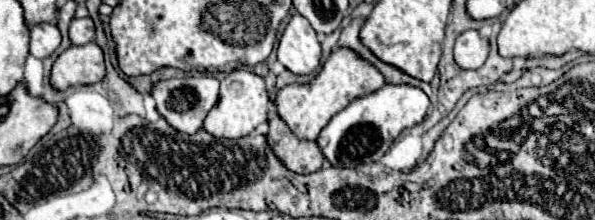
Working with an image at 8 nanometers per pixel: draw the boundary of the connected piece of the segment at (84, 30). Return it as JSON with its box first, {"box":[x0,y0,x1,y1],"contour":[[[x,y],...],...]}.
{"box":[69,18,95,46],"contour":[[[73,18],[69,24],[69,40],[73,46],[83,46],[87,42],[93,42],[95,38],[95,26],[91,18]]]}

